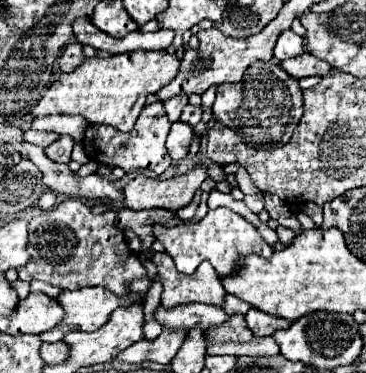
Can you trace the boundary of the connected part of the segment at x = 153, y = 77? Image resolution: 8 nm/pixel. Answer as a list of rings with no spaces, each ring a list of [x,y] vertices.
[[[132,51],[110,57],[86,57],[82,67],[60,75],[34,107],[34,117],[44,115],[82,115],[90,123],[106,123],[118,131],[132,131],[146,95],[156,93],[178,75],[180,61],[168,51]]]

